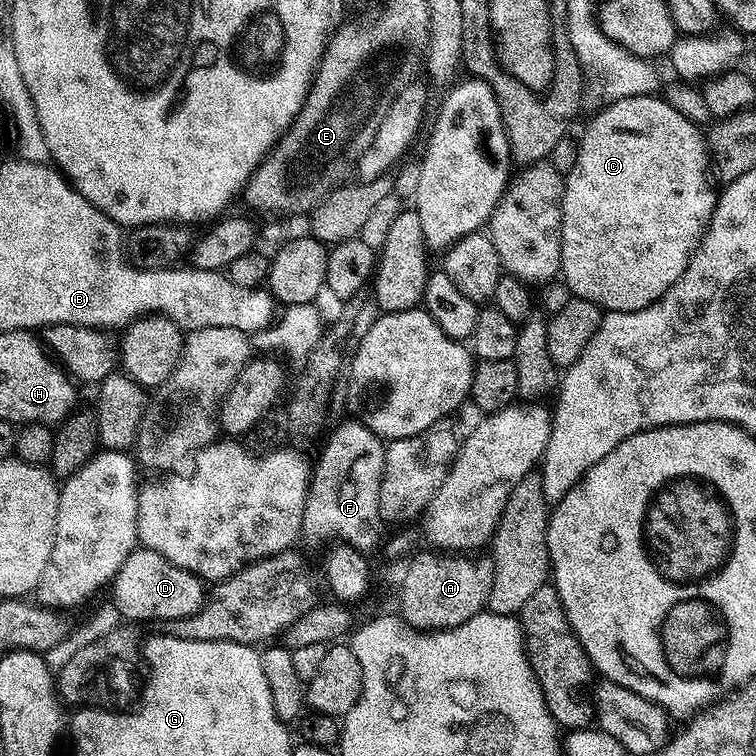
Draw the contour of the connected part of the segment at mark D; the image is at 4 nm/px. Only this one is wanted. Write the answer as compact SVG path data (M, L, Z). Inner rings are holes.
M143 546L136 547L126 558L126 562L122 562L116 576L110 581L111 588L111 604L120 611L121 617L128 622L180 620L197 612L206 599L205 581L182 570L182 566L174 566L174 562L162 558L162 554Z

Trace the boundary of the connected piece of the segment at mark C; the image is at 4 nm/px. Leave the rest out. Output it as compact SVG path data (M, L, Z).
M659 95L650 96L622 96L613 99L593 118L584 132L584 137L578 140L578 162L574 162L574 170L566 174L564 181L564 197L562 198L562 222L560 223L560 272L562 280L568 283L573 297L589 300L599 304L601 309L608 312L633 312L650 306L686 270L690 258L696 253L700 240L708 230L708 223L716 209L718 199L717 189L712 189L708 181L710 172L710 149L706 143L706 136L701 125L688 120L678 110L668 105Z

